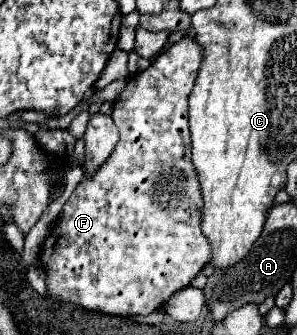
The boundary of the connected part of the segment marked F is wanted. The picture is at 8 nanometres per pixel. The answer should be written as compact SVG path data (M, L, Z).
M183 37L181 41L173 43L165 51L161 51L153 59L153 63L149 65L149 67L155 67L155 71L159 71L159 75L131 75L127 79L127 87L119 93L119 97L115 99L115 107L113 107L113 121L119 129L119 141L117 141L113 153L93 175L87 175L79 181L79 185L75 187L71 197L65 201L61 213L57 215L51 233L41 243L39 261L45 269L45 285L47 285L45 297L55 299L55 301L63 301L63 303L73 303L75 307L81 307L81 309L87 309L87 311L101 311L101 313L107 313L107 315L119 315L119 317L149 315L149 313L157 311L159 307L163 307L175 291L187 287L199 275L199 271L211 261L213 249L211 249L209 239L201 231L203 199L201 199L199 175L197 175L197 171L193 167L193 161L191 161L191 133L189 133L189 121L187 121L187 97L193 89L193 81L199 73L201 63L203 63L201 45L191 37Z

